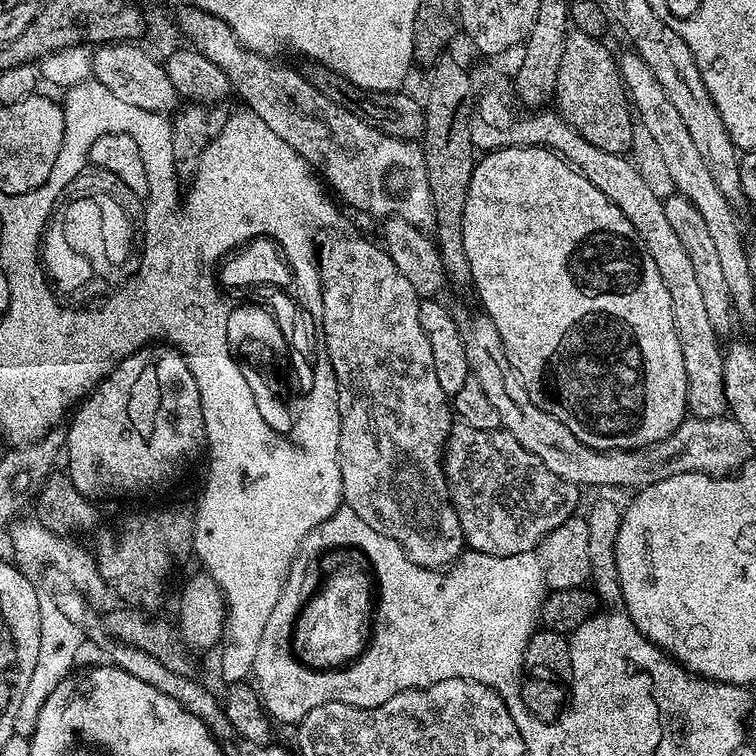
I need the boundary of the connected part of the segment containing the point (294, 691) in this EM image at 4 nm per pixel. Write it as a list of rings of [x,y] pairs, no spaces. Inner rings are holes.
[[[341,506],[333,516],[326,518],[326,522],[314,526],[314,530],[310,530],[310,534],[306,534],[306,538],[301,542],[298,554],[290,566],[288,577],[284,580],[282,594],[278,594],[278,603],[274,606],[274,610],[266,622],[266,630],[262,630],[262,642],[258,642],[258,654],[254,657],[252,670],[255,687],[259,691],[261,700],[264,701],[264,711],[273,721],[279,722],[281,720],[284,724],[296,726],[306,718],[306,714],[310,714],[310,710],[314,710],[314,706],[322,706],[326,702],[342,702],[359,708],[373,708],[390,698],[394,698],[394,694],[405,692],[411,688],[425,688],[434,682],[442,682],[446,678],[462,678],[485,684],[487,688],[494,689],[504,699],[504,705],[509,708],[512,704],[512,560],[508,556],[487,556],[481,552],[472,551],[472,560],[468,560],[468,564],[476,564],[476,560],[480,560],[480,564],[484,564],[484,568],[480,568],[480,576],[476,576],[476,568],[464,568],[464,572],[460,572],[460,576],[452,576],[452,580],[460,580],[460,584],[448,584],[448,580],[440,580],[440,588],[424,588],[424,584],[436,584],[436,580],[424,580],[424,567],[414,563],[397,544],[389,542],[385,536],[378,534],[378,530],[370,530],[370,526],[366,526],[362,522],[362,518],[358,518],[358,514],[354,514],[354,510],[350,510],[347,506]],[[345,542],[347,544],[360,544],[360,548],[364,548],[364,552],[368,552],[368,556],[372,556],[372,560],[376,560],[376,572],[380,572],[380,580],[384,584],[384,604],[380,604],[380,624],[376,624],[376,644],[372,644],[372,652],[368,652],[368,656],[364,656],[364,660],[360,660],[360,664],[356,664],[356,668],[352,668],[352,672],[344,672],[344,676],[340,676],[329,672],[315,672],[308,670],[306,666],[298,666],[298,662],[291,657],[293,635],[291,627],[293,617],[298,615],[297,609],[316,582],[316,552],[320,552],[320,548],[324,548],[328,544],[345,544]]]

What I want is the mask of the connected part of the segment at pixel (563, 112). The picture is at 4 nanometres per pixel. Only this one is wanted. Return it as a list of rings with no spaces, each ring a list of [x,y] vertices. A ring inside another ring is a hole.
[[[569,31],[564,43],[560,69],[556,75],[554,104],[556,100],[557,105],[555,104],[555,107],[558,109],[560,116],[574,130],[578,130],[578,134],[582,134],[582,138],[586,138],[586,142],[598,146],[598,150],[606,150],[610,154],[623,156],[629,151],[627,148],[632,144],[634,112],[630,107],[628,89],[624,86],[624,79],[620,77],[620,65],[617,57],[614,52],[612,56],[611,50],[603,44],[604,42],[603,39],[585,32]]]

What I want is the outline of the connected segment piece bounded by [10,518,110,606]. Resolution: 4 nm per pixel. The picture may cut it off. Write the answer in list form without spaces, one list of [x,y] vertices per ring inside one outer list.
[[[20,518],[11,525],[12,532],[12,552],[15,563],[21,572],[25,574],[33,574],[39,570],[43,564],[49,564],[52,568],[57,568],[60,572],[68,572],[68,580],[75,591],[84,595],[84,599],[89,605],[104,604],[110,597],[110,589],[108,584],[102,577],[100,571],[96,568],[96,561],[93,555],[83,548],[80,544],[71,544],[71,539],[58,536],[55,532],[51,532],[47,526],[41,524],[39,519],[24,520]]]

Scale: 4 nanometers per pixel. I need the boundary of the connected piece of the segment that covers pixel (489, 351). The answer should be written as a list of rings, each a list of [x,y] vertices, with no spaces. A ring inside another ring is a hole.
[[[487,314],[460,316],[460,334],[464,337],[466,362],[471,379],[486,390],[494,410],[498,410],[503,431],[510,433],[539,464],[540,468],[554,470],[558,478],[588,488],[632,488],[639,490],[654,482],[662,482],[674,474],[705,472],[708,476],[726,476],[735,473],[749,459],[750,445],[742,426],[727,415],[698,418],[689,415],[664,439],[650,446],[630,450],[603,452],[586,446],[558,418],[542,410],[530,398],[520,375],[510,366],[502,346],[502,334]],[[585,484],[585,485],[584,485]]]

